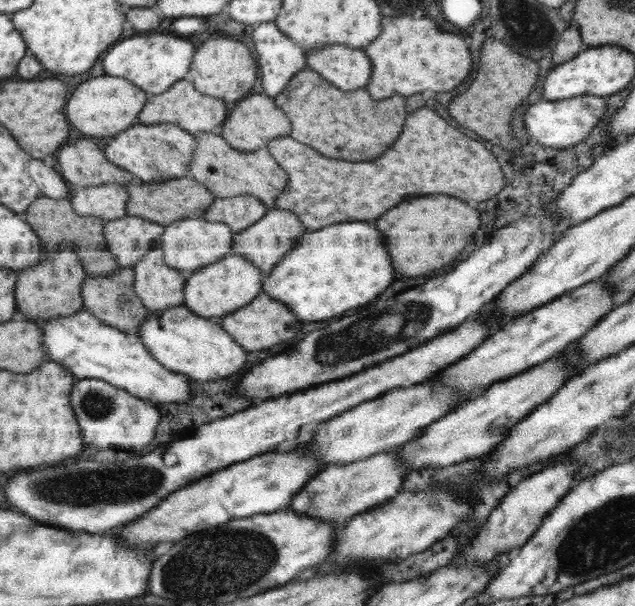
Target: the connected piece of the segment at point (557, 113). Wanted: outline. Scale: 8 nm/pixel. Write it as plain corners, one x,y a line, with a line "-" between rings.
579,95
562,100
548,102
540,100
538,104
530,106
524,116
524,128
526,132
542,144
542,146
572,146
577,142
582,142
590,136
590,133
599,125
607,109
605,97
596,95

